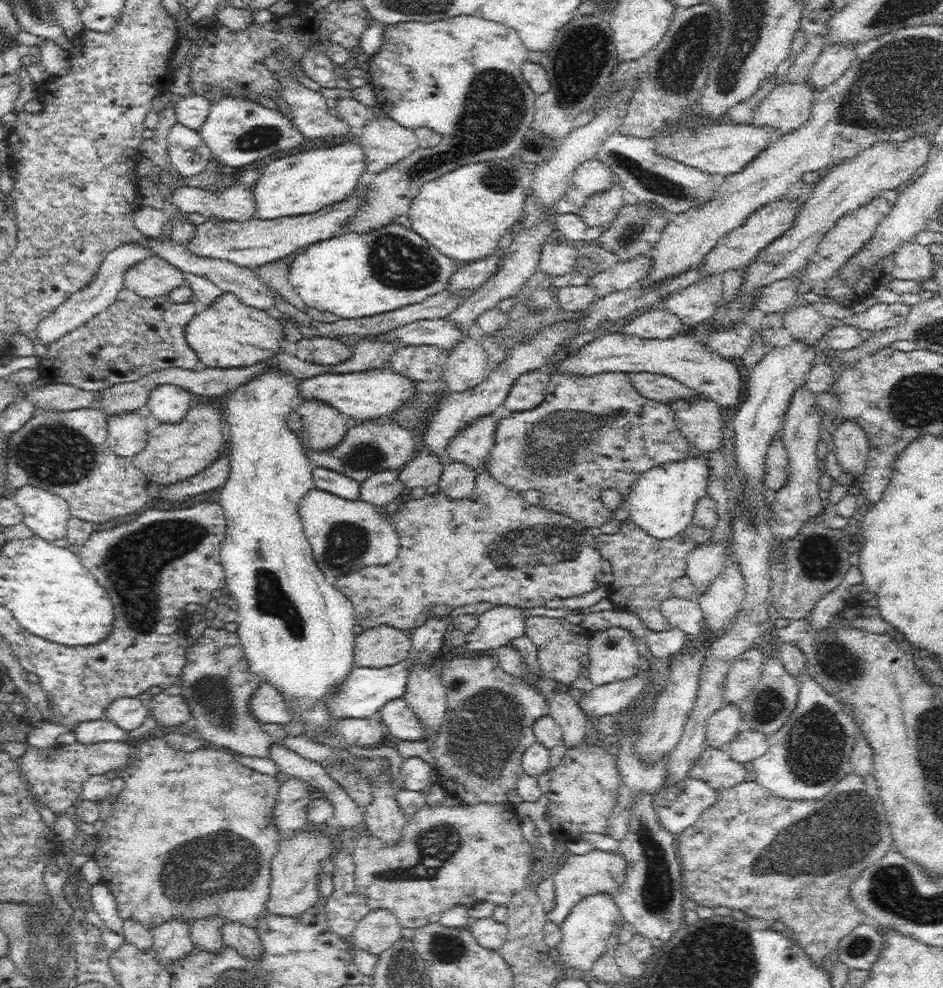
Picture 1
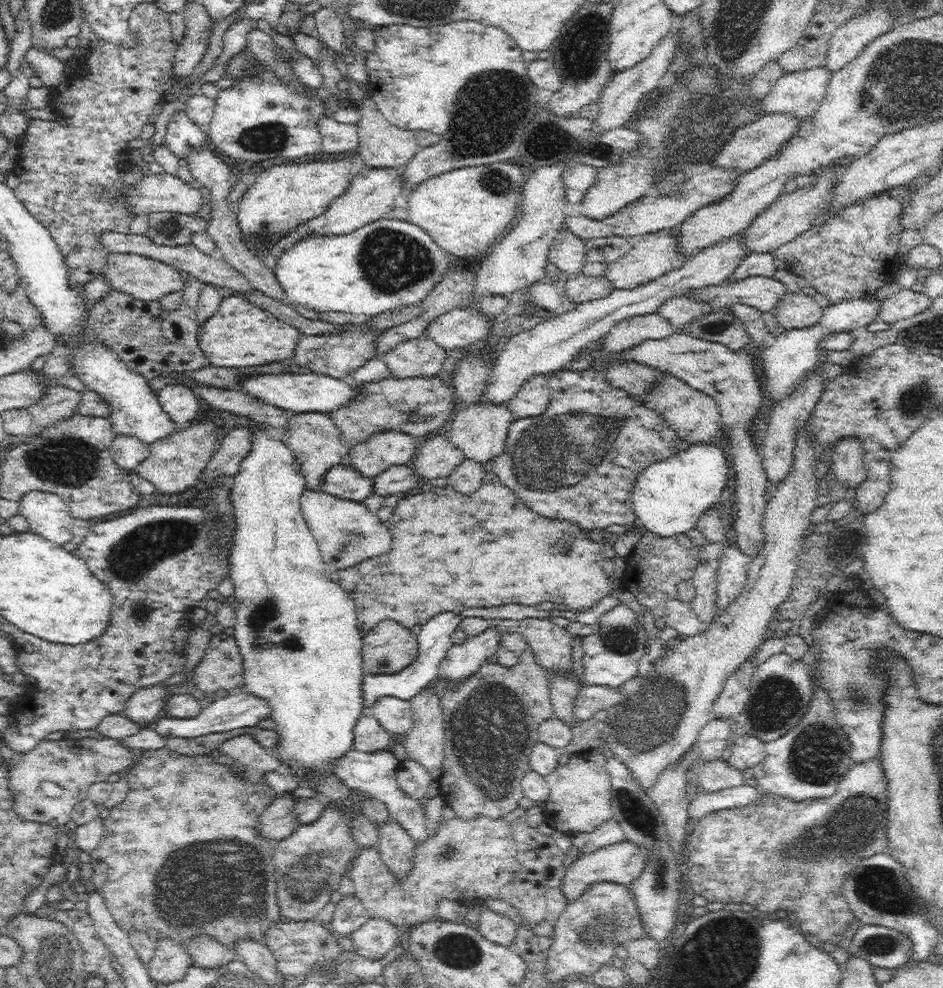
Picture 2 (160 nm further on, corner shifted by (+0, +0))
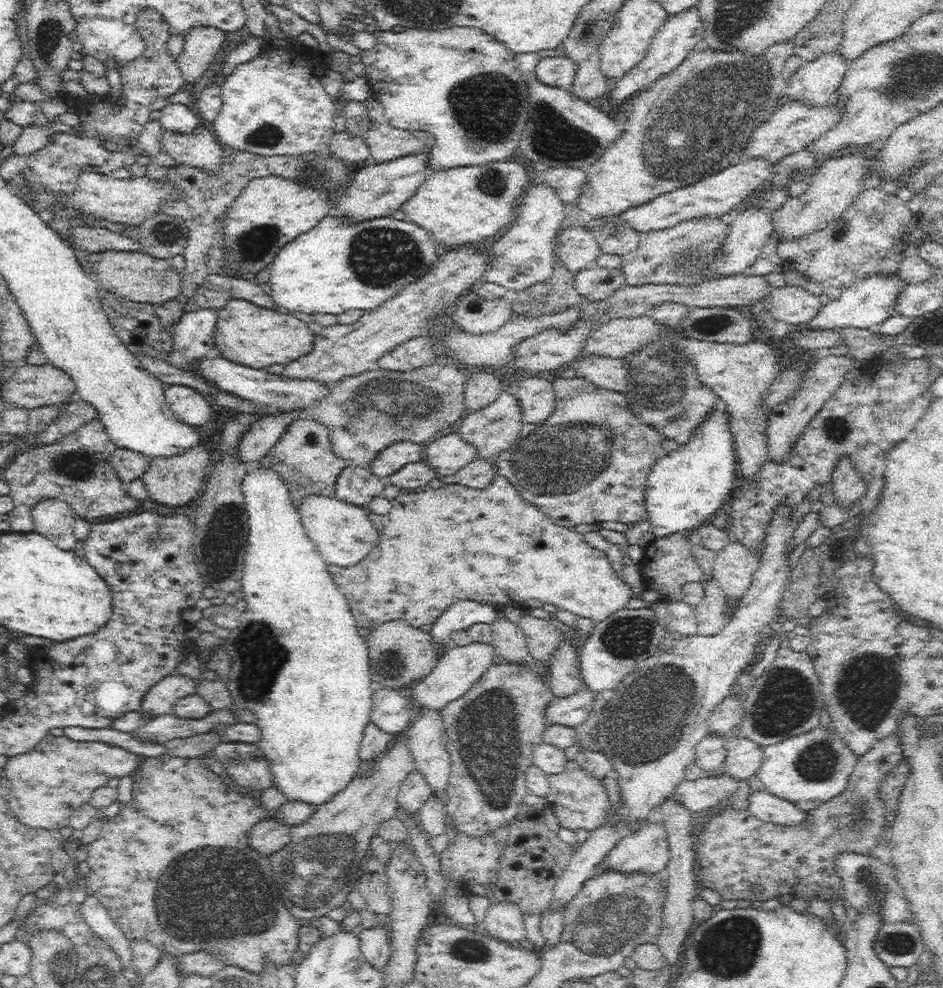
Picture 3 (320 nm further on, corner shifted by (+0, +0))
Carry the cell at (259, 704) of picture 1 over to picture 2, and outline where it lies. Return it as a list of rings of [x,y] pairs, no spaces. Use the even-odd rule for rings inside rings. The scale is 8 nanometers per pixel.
[[[241,689],[226,696],[220,696],[212,701],[209,706],[202,709],[198,716],[187,718],[174,718],[162,715],[155,728],[164,738],[180,737],[180,738],[194,738],[204,736],[210,733],[226,732],[234,730],[234,728],[250,728],[256,726],[259,720],[269,718],[270,707],[269,704],[259,696],[250,694]]]

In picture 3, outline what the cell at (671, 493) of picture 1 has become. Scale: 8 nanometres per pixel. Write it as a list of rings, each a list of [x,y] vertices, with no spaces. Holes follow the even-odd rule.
[[[714,409],[698,425],[697,431],[686,444],[663,456],[650,470],[646,480],[647,519],[652,524],[652,533],[662,538],[674,533],[688,533],[697,529],[720,510],[732,496],[736,470],[734,437],[728,425],[726,410]]]

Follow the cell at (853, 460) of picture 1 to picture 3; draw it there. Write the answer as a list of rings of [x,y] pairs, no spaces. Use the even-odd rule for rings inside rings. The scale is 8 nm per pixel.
[[[844,456],[836,462],[831,476],[835,503],[844,508],[852,507],[866,494],[867,484],[863,476],[854,468],[851,460]]]

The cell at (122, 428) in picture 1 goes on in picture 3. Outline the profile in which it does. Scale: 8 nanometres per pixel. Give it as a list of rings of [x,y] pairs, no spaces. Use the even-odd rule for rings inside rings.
[[[116,448],[110,457],[110,462],[113,464],[120,480],[128,485],[132,480],[142,478],[144,472],[150,466],[151,457],[129,448]]]

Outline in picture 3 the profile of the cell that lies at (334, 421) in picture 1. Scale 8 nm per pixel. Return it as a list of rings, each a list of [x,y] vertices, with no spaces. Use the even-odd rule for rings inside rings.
[[[297,419],[288,424],[282,438],[260,459],[259,466],[271,468],[280,475],[287,484],[292,504],[298,510],[306,496],[335,496],[336,480],[346,467],[346,460],[334,454],[328,428],[316,419]]]

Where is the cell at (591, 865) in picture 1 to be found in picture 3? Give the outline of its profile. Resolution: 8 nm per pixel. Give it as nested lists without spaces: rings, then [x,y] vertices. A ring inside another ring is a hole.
[[[663,821],[642,824],[639,829],[627,832],[606,858],[596,866],[598,873],[614,869],[622,873],[644,871],[651,875],[663,874],[664,868],[670,860],[670,847],[664,829]]]

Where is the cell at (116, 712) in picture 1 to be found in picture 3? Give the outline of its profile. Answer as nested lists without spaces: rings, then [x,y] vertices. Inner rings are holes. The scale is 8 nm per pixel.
[[[170,674],[160,682],[154,684],[142,698],[143,716],[160,716],[166,713],[171,714],[171,710],[177,700],[183,696],[196,693],[196,680],[191,677]]]

